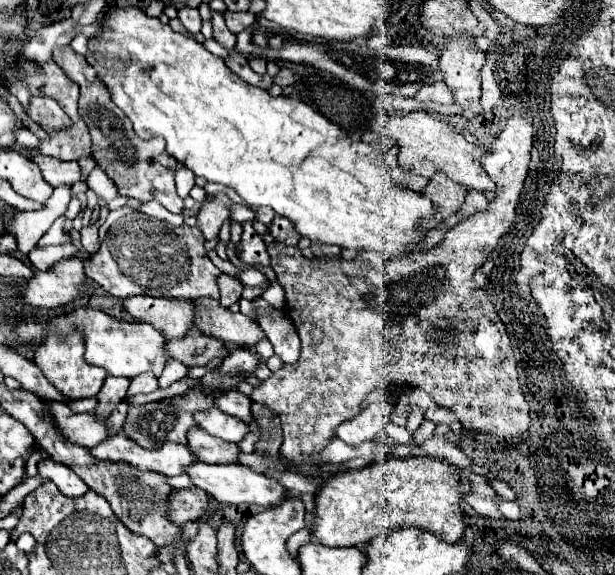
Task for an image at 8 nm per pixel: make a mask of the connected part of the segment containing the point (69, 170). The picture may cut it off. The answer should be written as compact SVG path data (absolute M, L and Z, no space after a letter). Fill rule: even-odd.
M34 156L32 158L40 170L44 180L48 180L48 184L52 184L54 188L58 186L74 186L76 182L84 182L86 176L82 174L78 162L62 162L50 156Z

